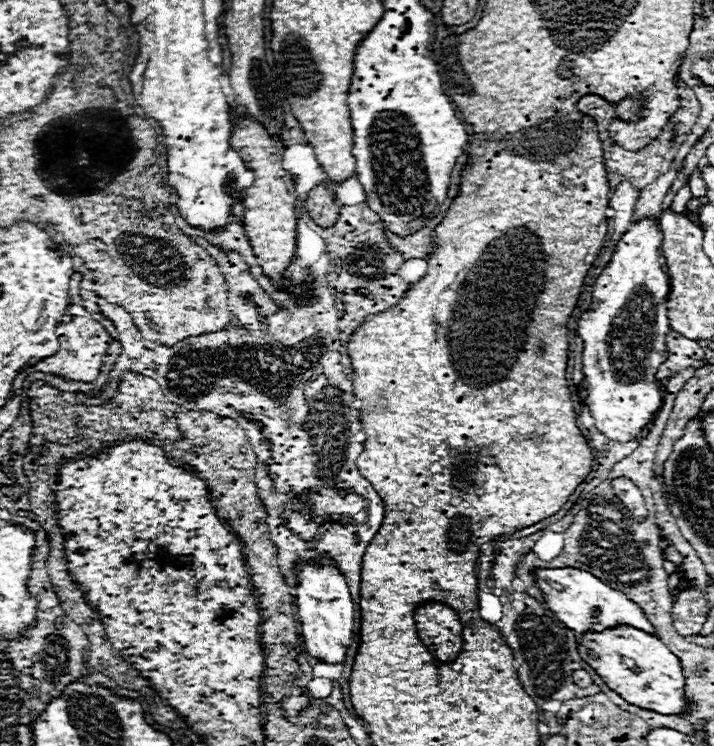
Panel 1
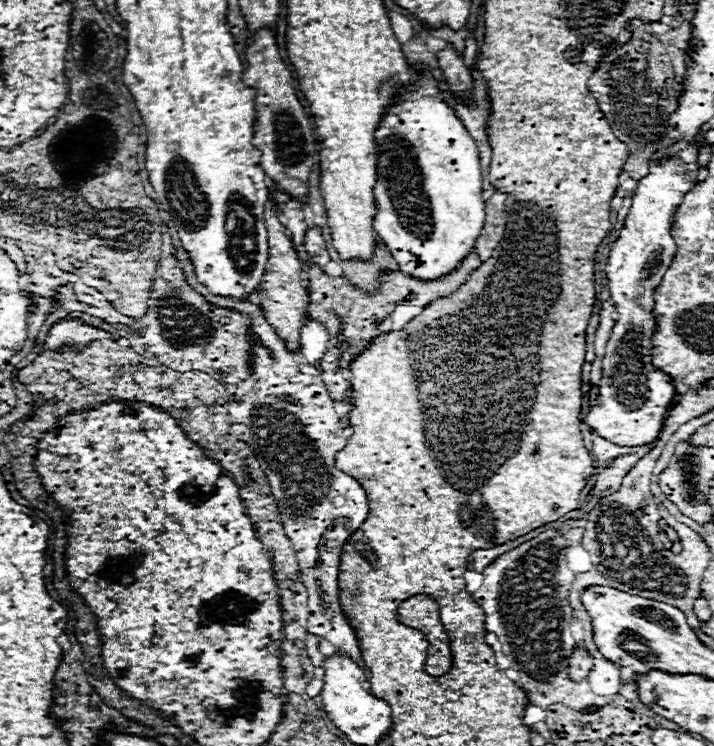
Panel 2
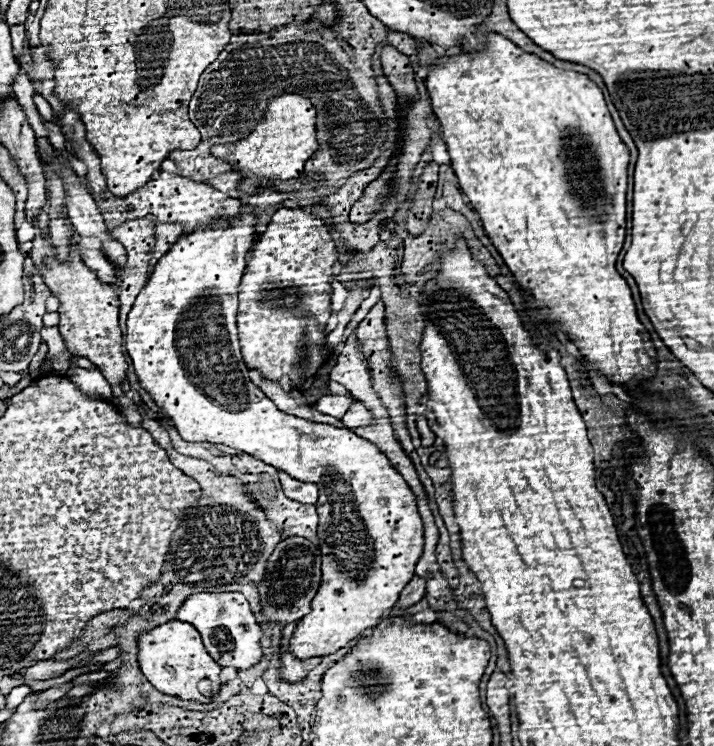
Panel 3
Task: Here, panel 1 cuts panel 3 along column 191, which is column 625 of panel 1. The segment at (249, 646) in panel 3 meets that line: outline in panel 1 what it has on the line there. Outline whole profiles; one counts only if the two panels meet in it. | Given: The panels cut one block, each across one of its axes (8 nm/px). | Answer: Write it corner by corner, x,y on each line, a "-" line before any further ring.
538,568
534,572
534,580
544,596
548,610
564,622
570,630
586,632
586,630
606,630
612,624
634,624
634,628
642,628
644,632
654,632
650,622
644,618
642,610
628,600
626,594
606,586
594,574
580,568

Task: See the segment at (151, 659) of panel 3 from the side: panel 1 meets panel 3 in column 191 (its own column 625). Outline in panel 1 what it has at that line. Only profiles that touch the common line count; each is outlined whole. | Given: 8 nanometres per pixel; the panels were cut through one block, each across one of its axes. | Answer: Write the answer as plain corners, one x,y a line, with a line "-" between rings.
614,626
604,632
584,632
578,654
626,702
660,714
678,714
684,708
684,676
680,660
652,634
632,626

